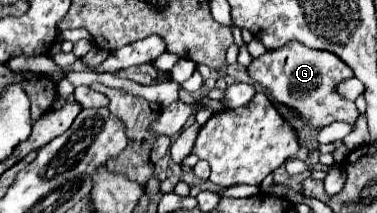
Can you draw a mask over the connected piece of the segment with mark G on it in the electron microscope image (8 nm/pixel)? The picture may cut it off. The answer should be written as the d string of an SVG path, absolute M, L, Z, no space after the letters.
M291 41L285 43L281 49L267 51L265 55L253 59L247 67L247 73L255 83L269 91L273 103L289 107L311 127L321 129L335 121L355 123L359 117L355 103L343 99L337 93L337 85L341 81L351 79L353 71L349 69L349 65L345 65L337 55L329 51L311 49L299 41Z

